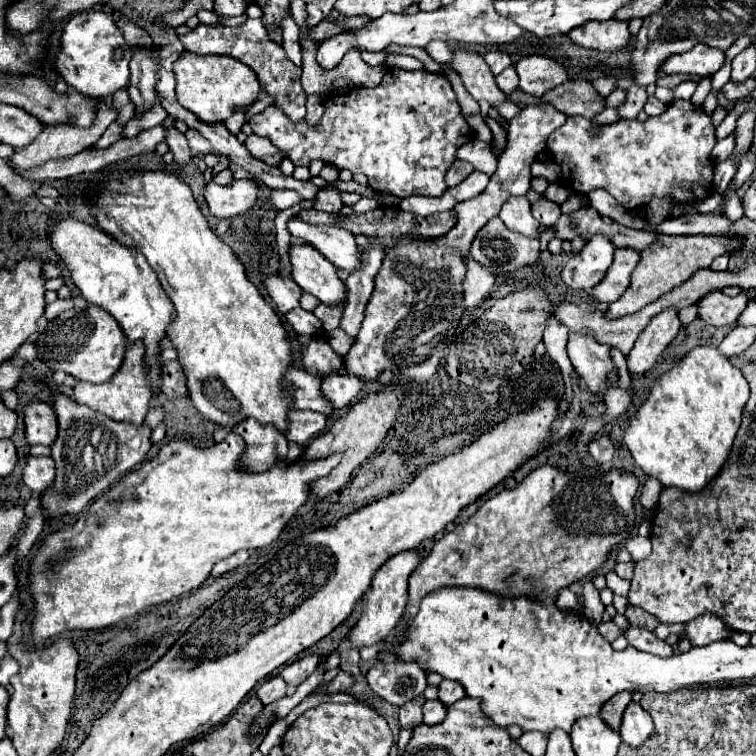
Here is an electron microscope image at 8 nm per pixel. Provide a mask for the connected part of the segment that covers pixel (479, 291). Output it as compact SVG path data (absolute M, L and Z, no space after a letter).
M466 254L462 258L466 260L466 278L462 282L464 302L466 302L466 306L476 306L478 302L482 302L488 296L488 292L494 284L494 276L482 264L478 264L470 254Z

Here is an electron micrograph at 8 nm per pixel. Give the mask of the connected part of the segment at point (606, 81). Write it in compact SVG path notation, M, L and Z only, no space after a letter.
M600 78L592 82L594 88L598 88L598 92L602 92L602 96L610 96L616 90L616 80L614 78Z

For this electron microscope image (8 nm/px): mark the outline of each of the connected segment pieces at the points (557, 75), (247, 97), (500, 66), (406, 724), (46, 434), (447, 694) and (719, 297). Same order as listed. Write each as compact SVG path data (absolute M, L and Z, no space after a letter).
M526 56L516 62L518 72L518 90L530 96L542 96L546 90L568 80L566 68L544 56Z
M186 56L174 62L176 74L176 94L178 102L194 112L198 120L208 124L224 124L236 108L246 108L258 98L258 80L254 80L254 72L238 60L230 60L228 56Z
M490 50L490 52L486 52L484 58L486 58L492 74L500 74L502 70L506 70L512 64L510 52L506 52L506 50Z
M418 696L414 700L410 700L410 704L400 706L400 728L414 728L418 724L422 724L422 706L424 706L424 696Z
M30 402L24 408L24 430L28 444L54 444L58 424L54 424L54 410L46 402Z
M442 680L440 686L438 686L438 700L444 704L444 706L450 706L458 700L462 700L466 694L464 694L464 688L454 682L454 680Z
M714 290L698 300L698 318L712 326L728 326L738 320L746 304L748 304L746 294L730 298L724 296L720 290Z

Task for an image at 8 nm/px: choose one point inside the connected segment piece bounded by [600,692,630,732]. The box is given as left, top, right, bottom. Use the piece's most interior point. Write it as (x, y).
(611, 713)

